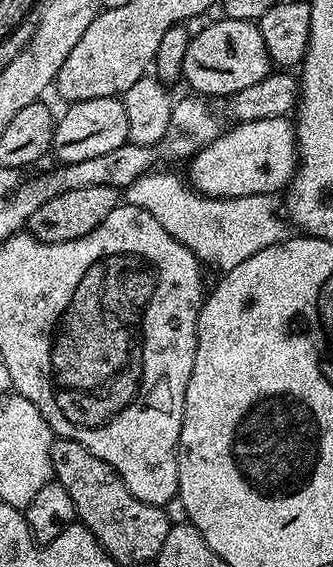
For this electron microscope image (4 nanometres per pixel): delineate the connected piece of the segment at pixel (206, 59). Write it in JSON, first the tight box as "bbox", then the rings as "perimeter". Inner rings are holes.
{"bbox":[182,18,272,98],"perimeter":[[[215,18],[207,30],[191,38],[189,50],[185,50],[182,79],[187,80],[188,86],[192,88],[190,91],[200,97],[226,98],[237,94],[237,90],[257,86],[257,82],[261,82],[261,78],[265,78],[272,68],[256,21]]]}

